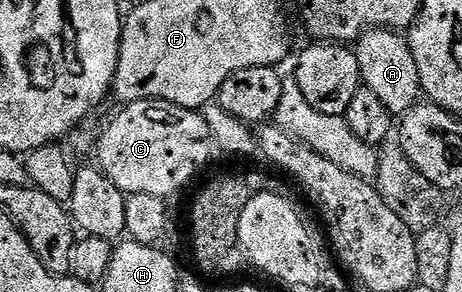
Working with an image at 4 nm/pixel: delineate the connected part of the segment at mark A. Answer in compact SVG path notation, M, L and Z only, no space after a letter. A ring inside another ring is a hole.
M366 29L355 42L355 52L364 88L375 91L389 113L404 115L418 104L422 96L419 67L415 67L415 55L411 55L408 40L400 32L392 29Z

